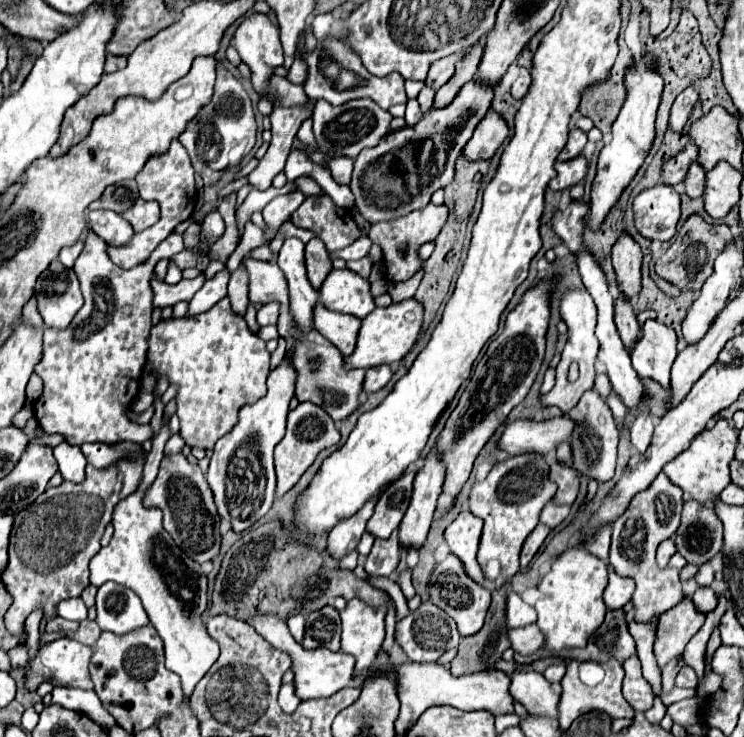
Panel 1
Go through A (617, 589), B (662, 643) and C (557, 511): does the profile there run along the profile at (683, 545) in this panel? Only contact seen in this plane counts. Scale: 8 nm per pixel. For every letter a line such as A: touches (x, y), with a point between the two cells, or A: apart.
A: apart
B: apart
C: apart

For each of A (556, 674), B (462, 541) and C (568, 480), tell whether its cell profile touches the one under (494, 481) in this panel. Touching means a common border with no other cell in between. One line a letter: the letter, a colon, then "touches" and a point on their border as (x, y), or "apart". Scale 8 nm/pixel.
A: apart
B: touches (478, 543)
C: touches (552, 481)

